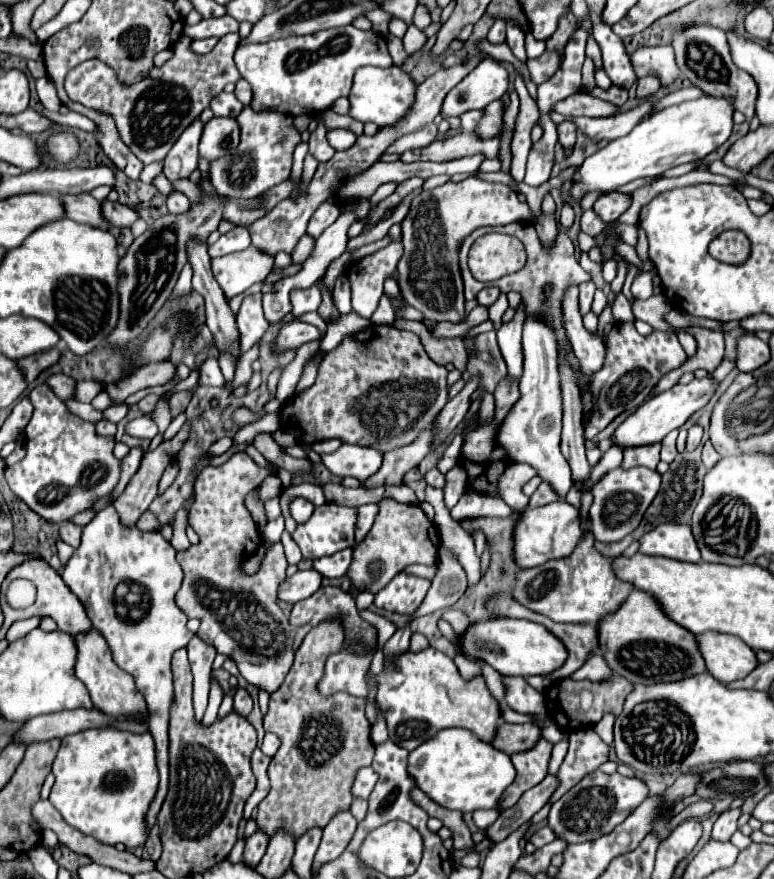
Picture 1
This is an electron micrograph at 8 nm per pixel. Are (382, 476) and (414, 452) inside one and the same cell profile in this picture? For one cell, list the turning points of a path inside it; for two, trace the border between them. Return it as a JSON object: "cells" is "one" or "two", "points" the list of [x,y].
{"cells":"one","points":[[391,459]]}

